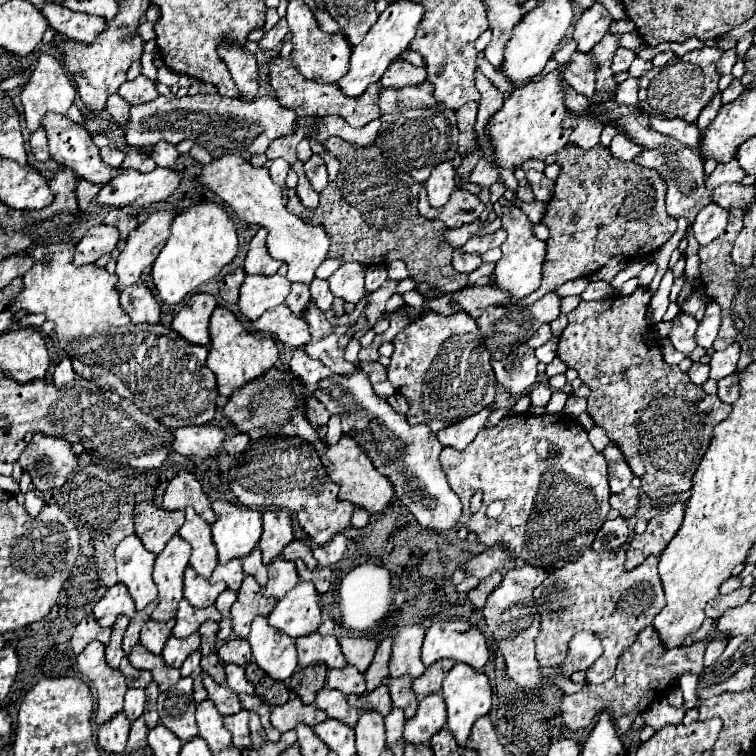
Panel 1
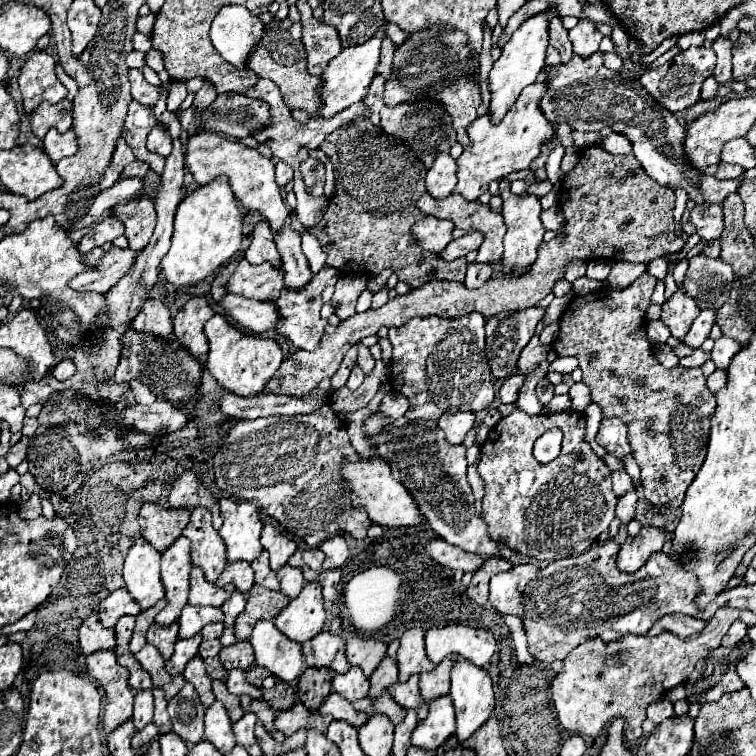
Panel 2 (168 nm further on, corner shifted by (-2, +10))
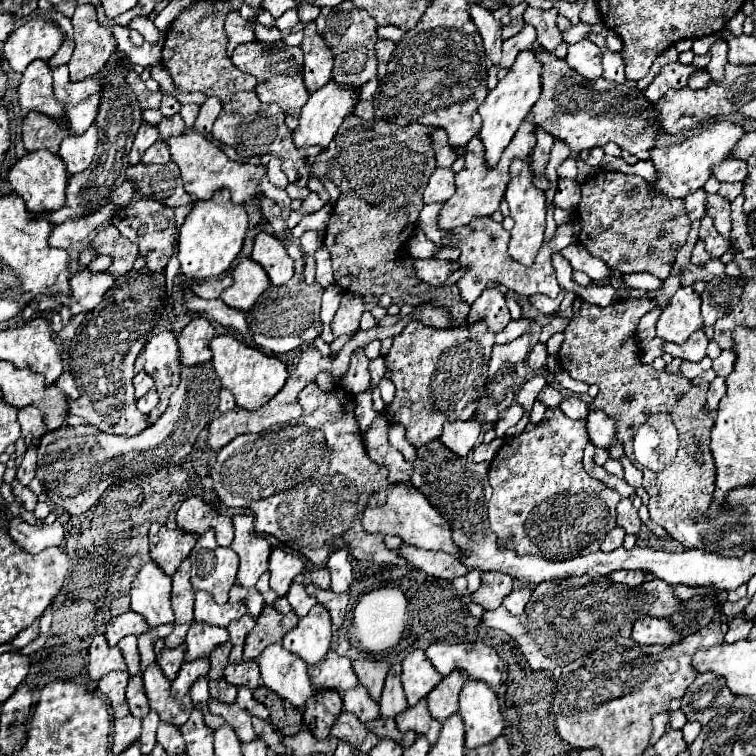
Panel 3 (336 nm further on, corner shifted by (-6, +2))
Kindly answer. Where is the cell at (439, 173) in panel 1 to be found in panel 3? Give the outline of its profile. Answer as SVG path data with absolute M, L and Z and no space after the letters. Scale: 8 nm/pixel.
M437 168L431 178L429 184L423 192L423 202L425 204L433 204L433 202L447 202L453 194L455 194L455 172L451 168Z

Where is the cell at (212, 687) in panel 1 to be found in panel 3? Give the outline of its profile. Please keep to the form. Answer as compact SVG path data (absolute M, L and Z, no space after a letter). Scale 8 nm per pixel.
M209 700L209 710L211 710L211 714L221 714L225 718L225 722L237 732L241 742L255 740L257 734L251 728L251 714L247 714L247 710L235 706L235 704L219 702L219 700Z

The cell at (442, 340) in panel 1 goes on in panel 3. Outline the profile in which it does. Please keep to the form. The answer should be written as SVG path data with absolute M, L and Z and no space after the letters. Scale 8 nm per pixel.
M409 322L407 328L393 338L387 362L391 362L391 380L397 392L393 402L387 406L387 416L407 428L407 440L413 446L421 446L437 438L443 430L443 424L449 420L471 420L475 416L479 398L483 396L487 384L487 362L493 344L495 334L487 326L483 326L483 322L469 330L437 330L423 326L421 322Z

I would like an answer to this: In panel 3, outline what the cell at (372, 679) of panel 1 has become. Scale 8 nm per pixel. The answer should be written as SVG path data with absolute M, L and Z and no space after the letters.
M401 664L391 666L385 678L385 688L383 688L379 706L381 706L381 718L395 718L399 712L407 708L405 692L401 686Z

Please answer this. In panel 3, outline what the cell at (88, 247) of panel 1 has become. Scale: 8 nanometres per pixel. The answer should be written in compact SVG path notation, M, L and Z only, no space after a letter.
M113 224L105 226L97 232L97 236L91 240L91 246L95 248L95 254L109 254L113 258L113 264L109 266L109 272L119 276L123 272L129 272L133 262L137 260L137 244L127 240Z

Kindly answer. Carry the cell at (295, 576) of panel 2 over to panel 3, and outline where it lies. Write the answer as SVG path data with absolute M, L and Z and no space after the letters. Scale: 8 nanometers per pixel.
M293 584L291 588L289 588L289 592L287 592L287 600L289 600L289 604L293 606L293 612L301 618L301 616L305 616L311 608L313 608L313 604L315 604L315 598L311 598L307 592L305 592L305 586L303 584Z

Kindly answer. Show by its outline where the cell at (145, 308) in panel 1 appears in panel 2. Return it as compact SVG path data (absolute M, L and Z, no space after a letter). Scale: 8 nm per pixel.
M151 298L145 302L139 316L133 320L131 328L139 334L149 334L163 342L171 342L173 338L173 324L171 324L171 314L167 306Z

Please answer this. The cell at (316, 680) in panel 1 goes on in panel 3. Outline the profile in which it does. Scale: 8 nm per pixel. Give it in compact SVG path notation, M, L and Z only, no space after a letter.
M315 690L303 710L305 726L315 734L315 738L327 738L331 724L341 710L343 704L337 690Z

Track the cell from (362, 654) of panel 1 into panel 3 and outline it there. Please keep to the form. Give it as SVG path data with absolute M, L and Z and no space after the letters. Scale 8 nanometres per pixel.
M359 658L353 662L353 670L359 678L359 684L369 690L371 698L379 700L385 676L389 672L389 664L385 660L363 660L363 658Z

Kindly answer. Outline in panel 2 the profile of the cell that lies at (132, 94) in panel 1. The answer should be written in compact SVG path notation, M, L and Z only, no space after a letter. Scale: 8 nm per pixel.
M129 70L129 80L131 80L131 94L133 100L141 102L143 106L155 106L159 100L159 88L151 86L141 70Z

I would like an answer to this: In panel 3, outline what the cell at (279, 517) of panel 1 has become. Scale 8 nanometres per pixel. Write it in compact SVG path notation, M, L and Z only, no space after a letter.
M273 548L271 558L269 558L269 572L271 572L271 588L279 594L285 596L289 586L293 584L293 578L305 570L303 562L293 556L283 552L281 548Z

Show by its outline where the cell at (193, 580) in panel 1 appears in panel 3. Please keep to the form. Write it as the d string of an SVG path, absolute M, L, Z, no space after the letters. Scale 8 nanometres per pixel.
M197 590L195 592L195 620L207 622L213 626L227 626L231 620L241 618L247 614L247 608L243 604L217 604L209 592Z

